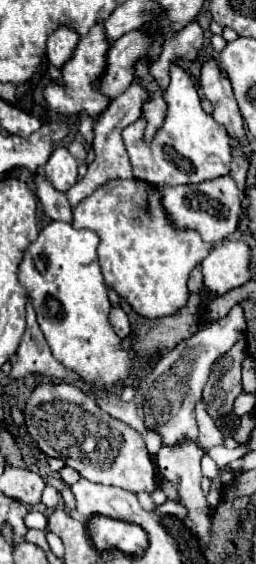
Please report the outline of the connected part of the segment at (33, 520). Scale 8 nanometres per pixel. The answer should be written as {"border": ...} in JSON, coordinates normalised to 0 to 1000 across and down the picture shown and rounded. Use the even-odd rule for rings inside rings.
{"border":[[[117,908],[102,915],[102,933],[109,936],[148,936],[148,940],[180,940],[180,915],[164,908]]]}

